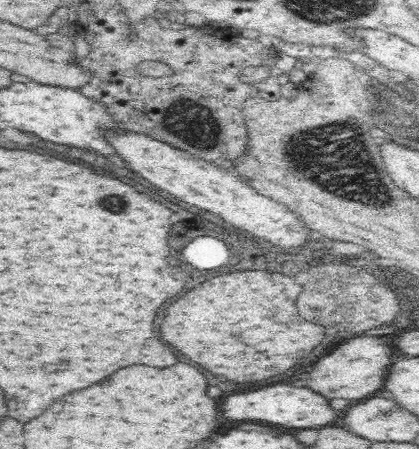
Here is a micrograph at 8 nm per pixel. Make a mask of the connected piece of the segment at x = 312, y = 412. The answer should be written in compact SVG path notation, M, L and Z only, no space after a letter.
M275 384L275 386L265 386L259 390L229 394L221 400L219 408L221 408L221 418L229 422L267 422L267 424L287 426L287 428L318 429L322 426L337 424L339 419L339 412L327 404L329 402L325 398L305 388Z

